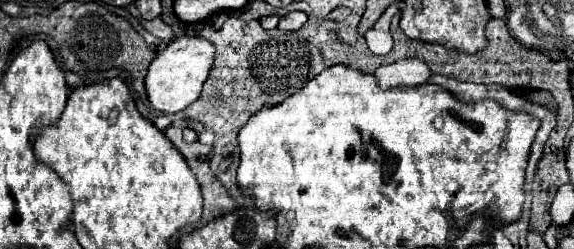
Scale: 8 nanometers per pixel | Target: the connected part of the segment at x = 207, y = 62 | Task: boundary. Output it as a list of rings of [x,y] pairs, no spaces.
[[[179,37],[173,39],[157,57],[151,61],[145,75],[145,91],[149,105],[163,113],[177,113],[189,107],[201,93],[201,85],[213,65],[215,47],[203,37]]]

